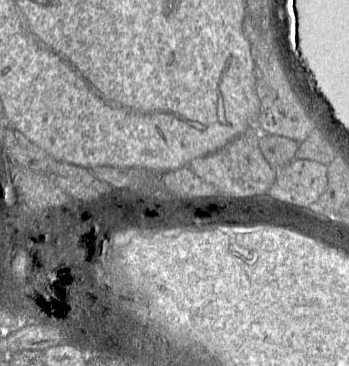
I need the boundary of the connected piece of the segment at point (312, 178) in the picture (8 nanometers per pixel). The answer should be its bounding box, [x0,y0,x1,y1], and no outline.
[267,159,327,207]

